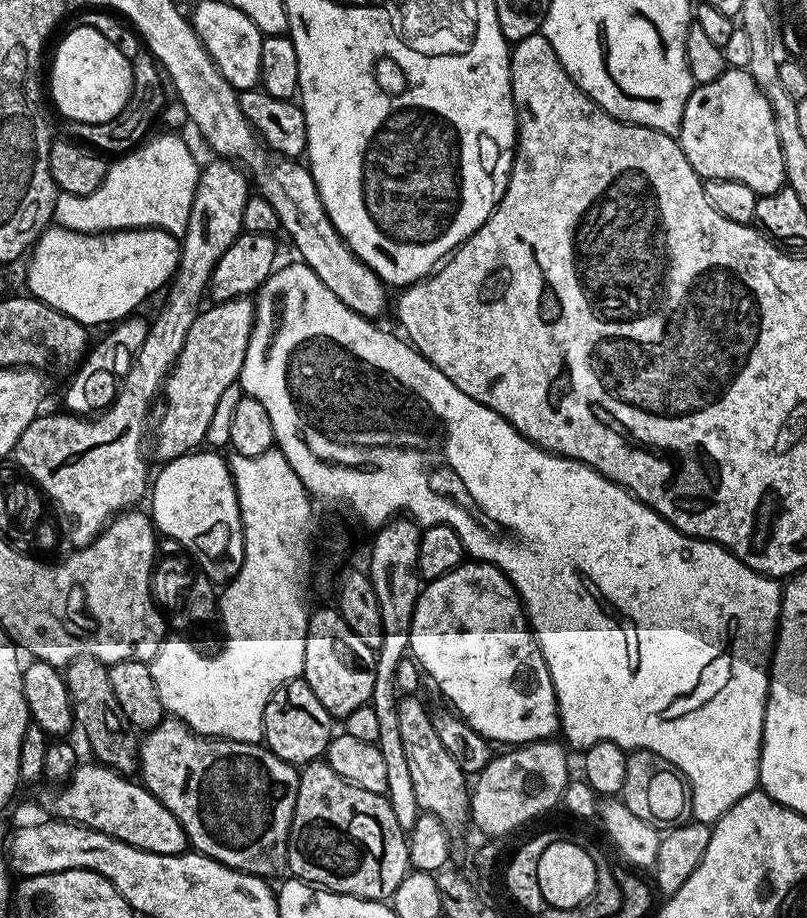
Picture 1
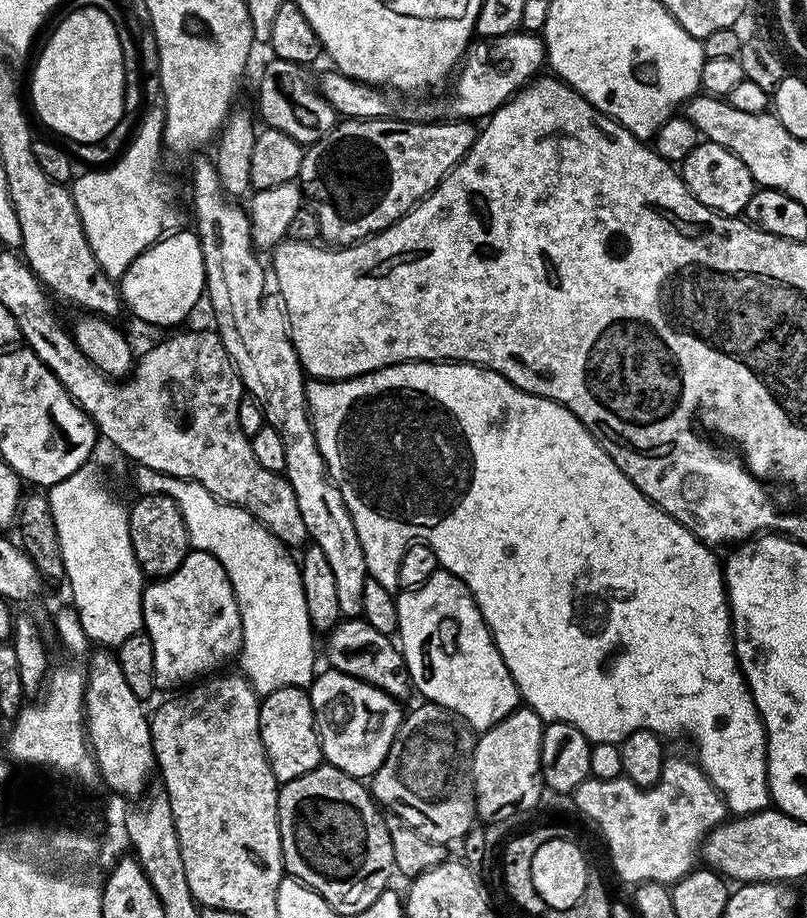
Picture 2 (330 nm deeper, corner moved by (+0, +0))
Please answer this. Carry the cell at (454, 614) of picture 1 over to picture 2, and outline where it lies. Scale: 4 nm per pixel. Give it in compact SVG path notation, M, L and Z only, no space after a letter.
M437 570L417 588L405 588L396 596L398 610L398 647L408 667L408 679L425 701L459 716L469 729L482 733L502 722L521 707L520 691L498 654L492 631L486 626L482 614L472 597L472 591L454 574Z

